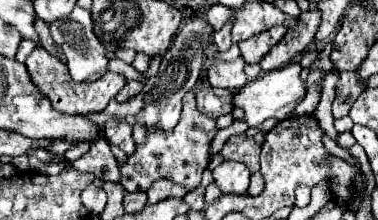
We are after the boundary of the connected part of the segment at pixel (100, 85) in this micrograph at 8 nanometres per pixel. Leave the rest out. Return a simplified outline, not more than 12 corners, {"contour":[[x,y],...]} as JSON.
{"contour":[[44,48],[26,58],[34,86],[62,114],[106,108],[126,84],[120,74],[76,84]]}

